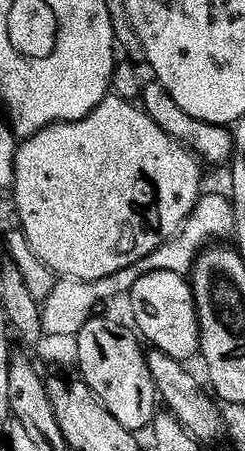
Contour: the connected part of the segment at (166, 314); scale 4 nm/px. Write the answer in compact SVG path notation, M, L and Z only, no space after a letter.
M153 270L136 284L132 284L128 295L130 310L134 313L133 325L137 333L155 350L179 360L190 360L199 353L198 314L194 311L194 293L183 275L167 270Z

